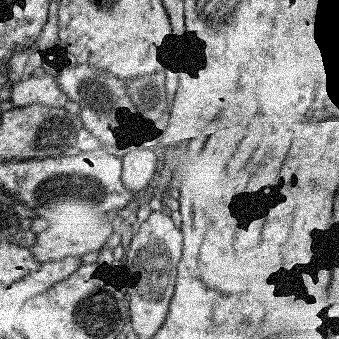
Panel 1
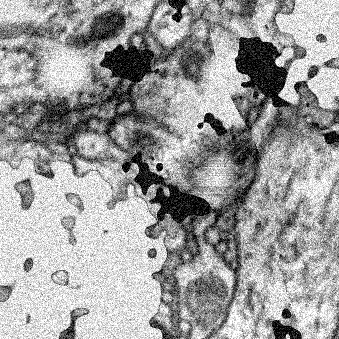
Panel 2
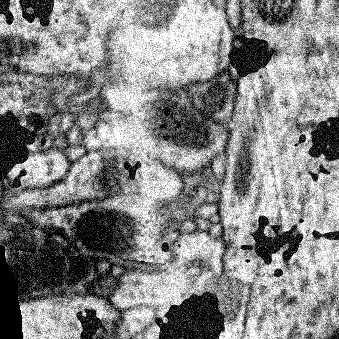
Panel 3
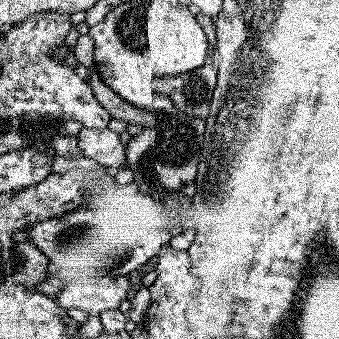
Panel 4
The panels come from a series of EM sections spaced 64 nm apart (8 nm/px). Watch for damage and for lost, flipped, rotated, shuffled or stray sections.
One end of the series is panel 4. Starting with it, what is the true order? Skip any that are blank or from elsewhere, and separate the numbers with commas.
4, 3, 1, 2

